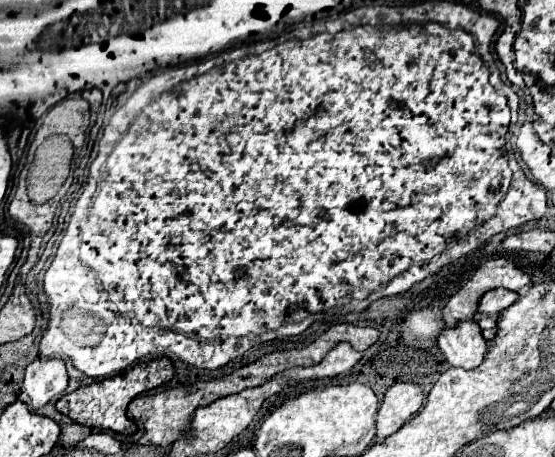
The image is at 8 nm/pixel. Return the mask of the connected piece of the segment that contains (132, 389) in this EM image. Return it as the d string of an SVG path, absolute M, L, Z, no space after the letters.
M161 356L161 358L153 358L149 362L139 362L133 368L129 368L117 376L109 376L109 378L93 382L89 386L81 386L71 394L61 396L55 406L61 414L69 416L71 420L75 420L83 426L131 434L135 430L135 422L127 416L127 406L131 404L131 400L147 390L161 386L163 382L169 382L171 378L173 378L173 364L167 356Z

